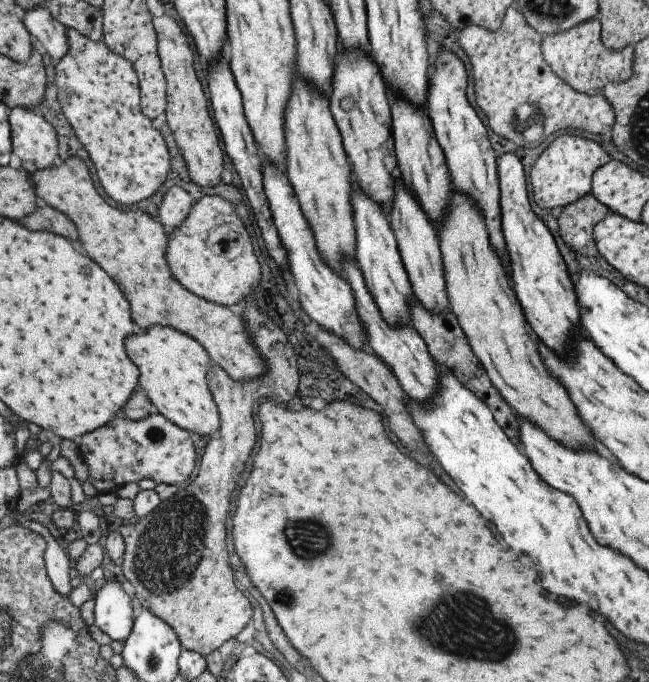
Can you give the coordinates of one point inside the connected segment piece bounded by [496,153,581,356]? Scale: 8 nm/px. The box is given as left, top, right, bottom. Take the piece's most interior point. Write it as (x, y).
(546, 294)

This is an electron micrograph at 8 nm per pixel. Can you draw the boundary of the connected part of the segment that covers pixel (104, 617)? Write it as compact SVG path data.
M105 581L93 596L93 622L113 641L123 642L131 632L134 621L131 598L115 581Z

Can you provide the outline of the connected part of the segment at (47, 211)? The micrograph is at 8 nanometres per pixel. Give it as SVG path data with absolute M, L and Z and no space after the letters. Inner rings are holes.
M39 202L29 214L21 217L18 222L29 230L48 230L63 238L69 238L71 242L75 240L73 244L78 246L78 234L74 224L62 212L48 204Z

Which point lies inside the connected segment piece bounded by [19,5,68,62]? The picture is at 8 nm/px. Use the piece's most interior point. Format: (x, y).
(47, 33)

